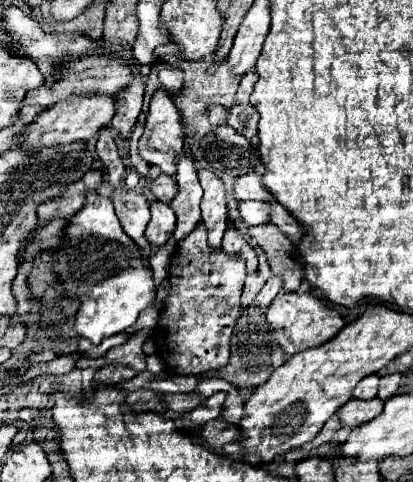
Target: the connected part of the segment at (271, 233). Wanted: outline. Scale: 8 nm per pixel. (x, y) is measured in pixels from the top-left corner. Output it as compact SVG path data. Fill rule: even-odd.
M273 223L249 227L249 235L255 237L263 247L271 271L283 277L283 289L297 291L303 279L303 263L297 257L295 245L289 241L289 237Z

